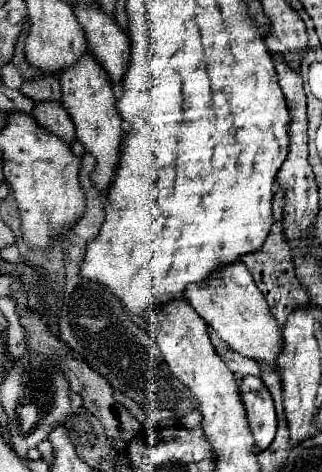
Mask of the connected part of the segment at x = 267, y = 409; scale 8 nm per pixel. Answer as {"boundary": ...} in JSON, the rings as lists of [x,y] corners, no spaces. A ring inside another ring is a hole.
{"boundary":[[[248,375],[244,381],[240,381],[240,393],[242,401],[246,405],[248,423],[252,429],[252,435],[256,439],[256,445],[260,449],[268,449],[276,435],[276,411],[274,401],[262,383],[260,377]]]}

